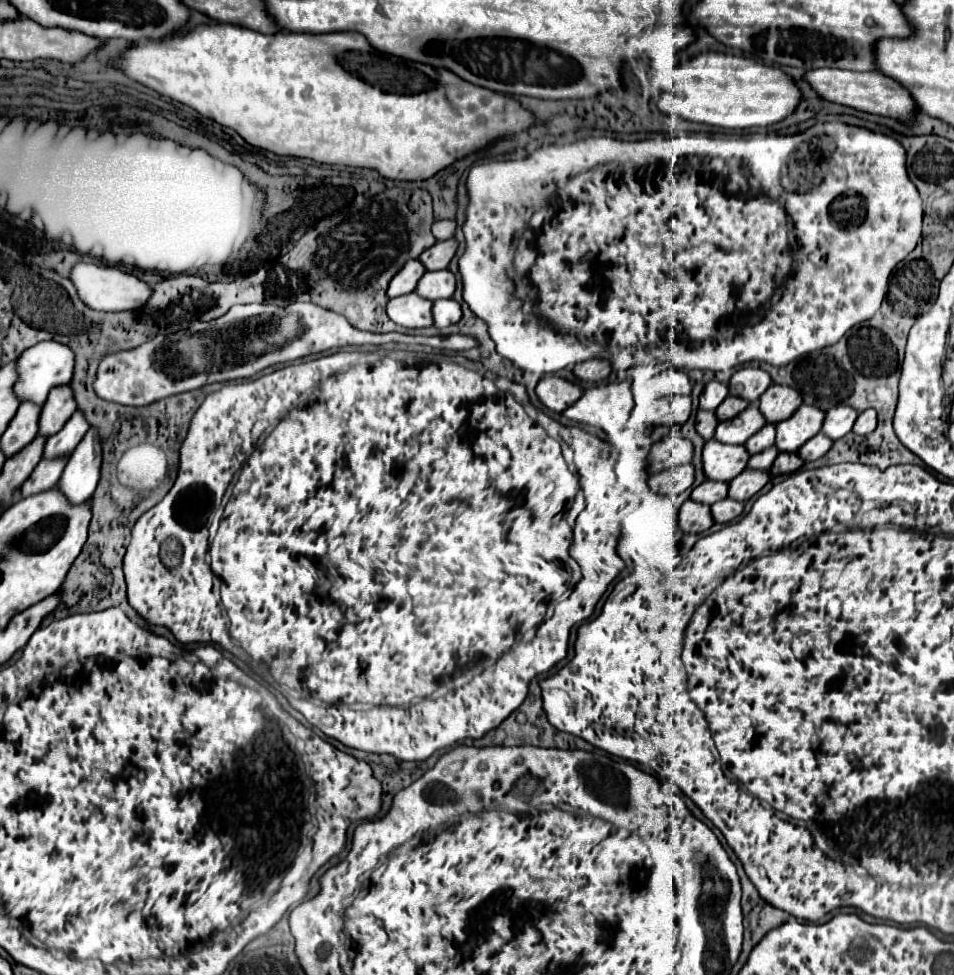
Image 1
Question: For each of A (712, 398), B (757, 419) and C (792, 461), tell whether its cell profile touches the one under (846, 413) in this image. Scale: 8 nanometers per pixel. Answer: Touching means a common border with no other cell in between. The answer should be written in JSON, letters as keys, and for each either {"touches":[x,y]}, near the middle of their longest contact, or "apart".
{"A":"apart","B":"apart","C":"apart"}

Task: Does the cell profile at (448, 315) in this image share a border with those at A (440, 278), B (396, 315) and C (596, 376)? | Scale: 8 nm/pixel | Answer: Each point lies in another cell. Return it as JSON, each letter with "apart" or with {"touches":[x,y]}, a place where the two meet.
{"A":{"touches":[442,298]},"B":{"touches":[431,313]},"C":"apart"}

